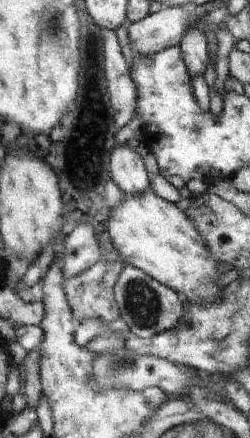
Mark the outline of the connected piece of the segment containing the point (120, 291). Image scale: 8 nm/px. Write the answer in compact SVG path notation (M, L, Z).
M124 263L120 276L115 282L113 293L119 306L122 320L128 324L130 334L147 339L183 321L183 298L169 286L154 280L149 274L135 266Z

